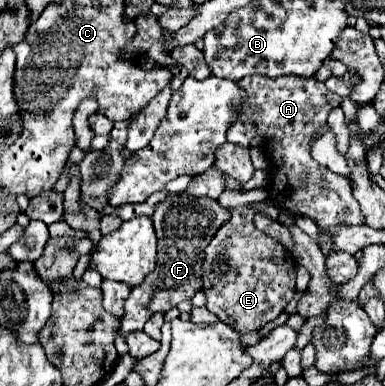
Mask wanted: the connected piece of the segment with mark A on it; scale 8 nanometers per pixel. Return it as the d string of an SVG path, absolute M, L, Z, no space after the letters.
M247 76L237 82L241 90L245 90L243 100L243 112L235 120L235 124L229 126L226 139L228 142L248 148L251 139L259 134L267 136L267 142L263 144L263 152L267 160L273 166L271 174L271 188L269 198L283 210L307 216L317 222L317 226L333 226L333 224L365 224L365 218L361 212L358 202L355 200L351 190L350 181L345 176L333 174L325 166L317 164L311 158L311 144L313 134L319 132L326 124L329 112L340 106L342 97L329 91L324 83L315 82L315 78L263 78L263 76Z

